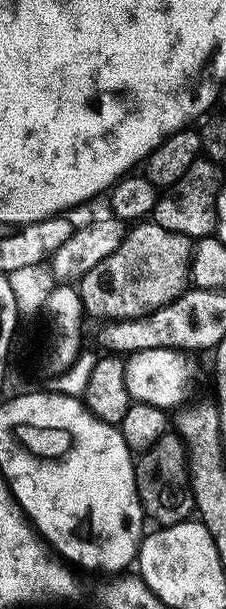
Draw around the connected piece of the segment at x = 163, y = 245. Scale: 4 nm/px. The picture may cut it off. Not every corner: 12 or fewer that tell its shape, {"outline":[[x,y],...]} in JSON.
{"outline":[[153,221],[82,276],[83,312],[140,319],[191,286],[192,240]]}

